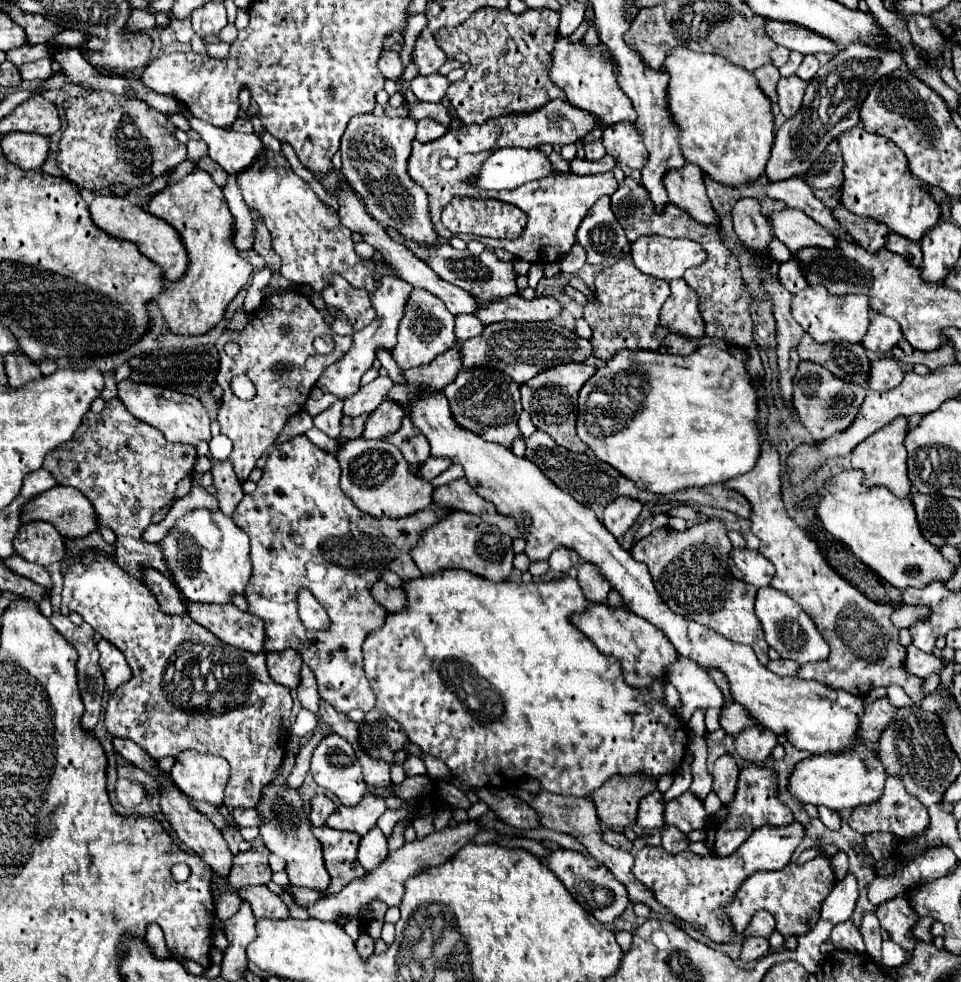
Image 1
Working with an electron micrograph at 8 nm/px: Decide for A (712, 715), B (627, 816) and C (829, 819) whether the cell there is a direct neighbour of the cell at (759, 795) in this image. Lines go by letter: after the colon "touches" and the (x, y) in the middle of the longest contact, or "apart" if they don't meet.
A: apart
B: apart
C: apart

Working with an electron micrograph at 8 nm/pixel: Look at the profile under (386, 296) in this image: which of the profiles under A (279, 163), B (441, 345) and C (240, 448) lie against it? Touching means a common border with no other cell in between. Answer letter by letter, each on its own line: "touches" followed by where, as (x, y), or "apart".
A: touches (378, 287)
B: touches (401, 319)
C: touches (337, 360)

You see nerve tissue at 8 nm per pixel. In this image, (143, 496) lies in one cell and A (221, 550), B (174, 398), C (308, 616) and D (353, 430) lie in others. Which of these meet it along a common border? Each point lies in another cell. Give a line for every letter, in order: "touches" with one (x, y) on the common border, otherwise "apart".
A: touches (165, 558)
B: touches (151, 426)
C: apart
D: apart

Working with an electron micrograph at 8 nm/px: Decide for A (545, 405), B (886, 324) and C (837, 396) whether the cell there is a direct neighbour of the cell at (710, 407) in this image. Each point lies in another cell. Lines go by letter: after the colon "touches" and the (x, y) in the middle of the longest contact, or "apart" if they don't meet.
A: touches (577, 412)
B: apart
C: apart

